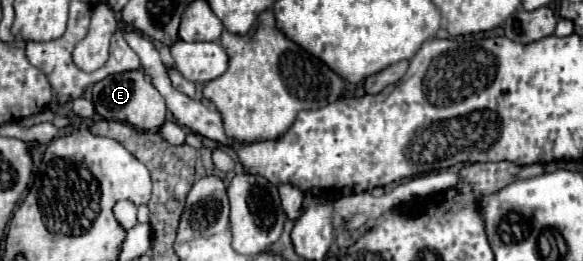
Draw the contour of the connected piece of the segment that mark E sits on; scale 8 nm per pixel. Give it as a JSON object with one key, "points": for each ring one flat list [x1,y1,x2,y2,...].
{"points":[[125,71,117,75,109,75,103,81,93,85,93,105,95,111,103,119,127,121,129,125,141,131,157,131,165,123,165,99,155,91,151,81,143,75,143,71]]}

